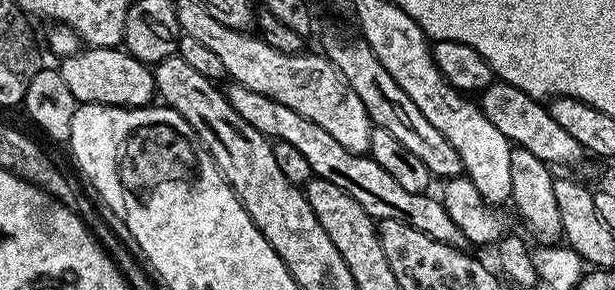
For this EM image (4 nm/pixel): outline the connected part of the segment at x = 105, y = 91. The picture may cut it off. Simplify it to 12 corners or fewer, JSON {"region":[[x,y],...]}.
{"region":[[123,47],[80,48],[58,71],[76,102],[139,109],[154,72]]}

